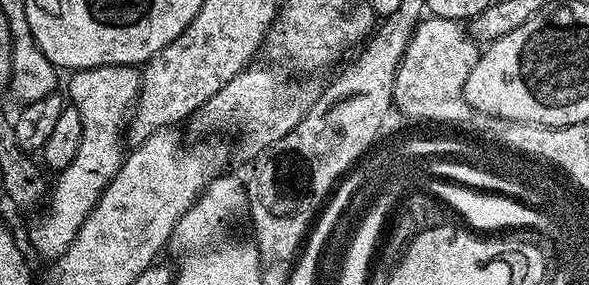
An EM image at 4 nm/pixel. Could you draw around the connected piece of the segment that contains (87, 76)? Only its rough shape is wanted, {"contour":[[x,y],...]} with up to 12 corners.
{"contour":[[133,64],[72,71],[81,146],[27,232],[65,254],[122,166],[139,89]]}

